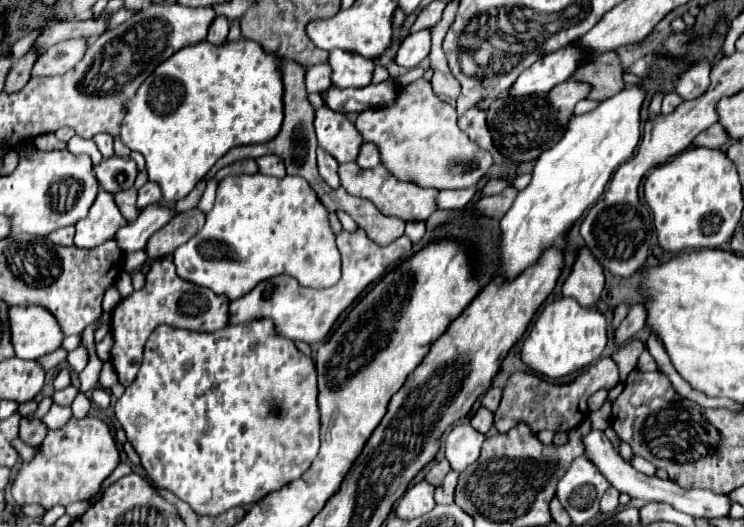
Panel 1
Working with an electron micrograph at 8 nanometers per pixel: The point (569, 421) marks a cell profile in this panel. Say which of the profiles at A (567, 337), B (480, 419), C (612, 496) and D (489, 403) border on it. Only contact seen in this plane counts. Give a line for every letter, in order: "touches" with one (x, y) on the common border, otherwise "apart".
A: touches (537, 375)
B: touches (492, 421)
C: apart
D: touches (499, 401)

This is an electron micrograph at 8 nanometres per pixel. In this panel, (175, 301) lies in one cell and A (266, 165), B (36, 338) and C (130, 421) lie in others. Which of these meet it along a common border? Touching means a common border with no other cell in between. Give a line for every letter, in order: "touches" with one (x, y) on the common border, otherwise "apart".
A: apart
B: apart
C: touches (173, 327)

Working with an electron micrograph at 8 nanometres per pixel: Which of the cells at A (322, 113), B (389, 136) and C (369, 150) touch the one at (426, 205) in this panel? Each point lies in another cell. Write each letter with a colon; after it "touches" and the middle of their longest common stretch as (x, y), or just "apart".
A: touches (347, 162)
B: touches (406, 181)
C: touches (365, 169)

